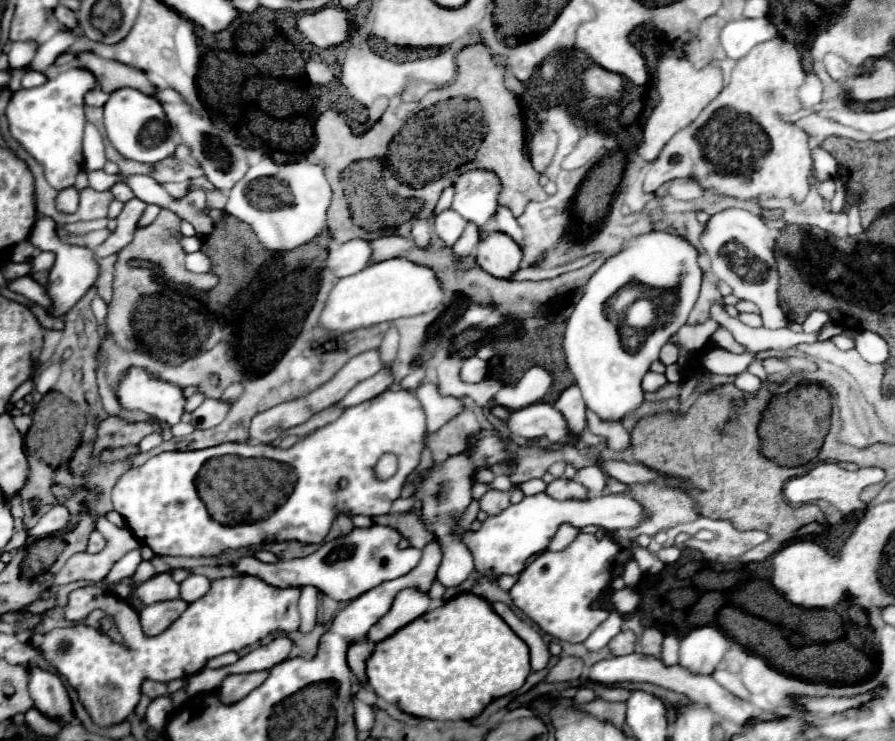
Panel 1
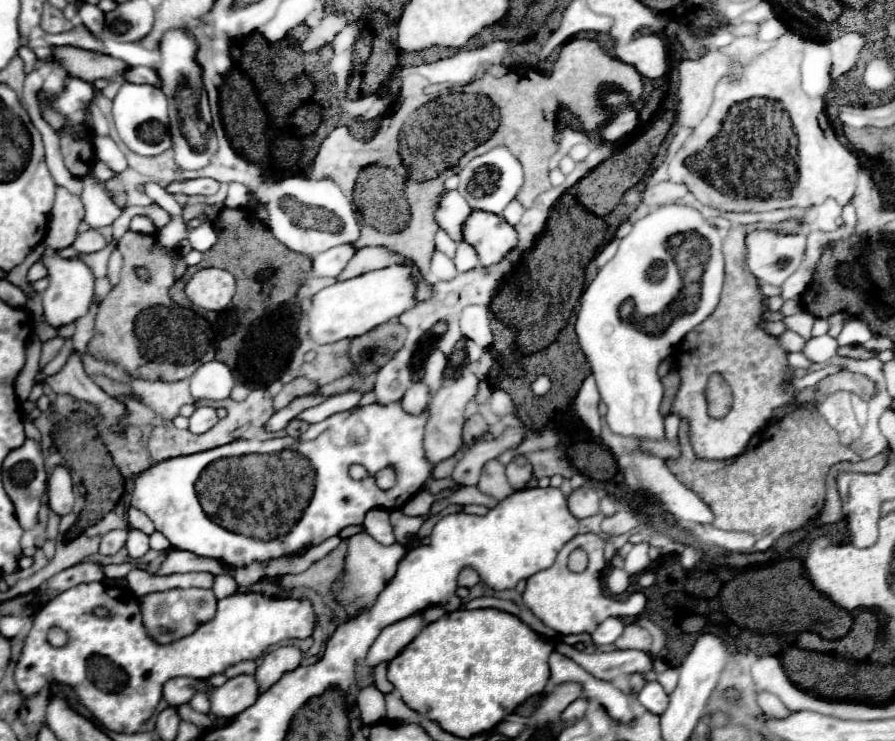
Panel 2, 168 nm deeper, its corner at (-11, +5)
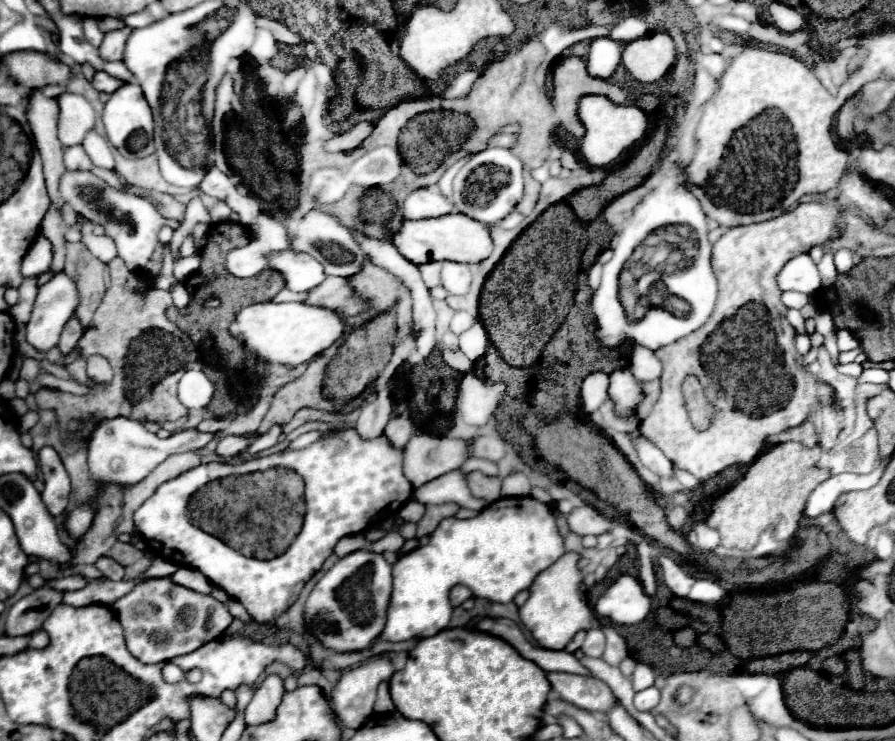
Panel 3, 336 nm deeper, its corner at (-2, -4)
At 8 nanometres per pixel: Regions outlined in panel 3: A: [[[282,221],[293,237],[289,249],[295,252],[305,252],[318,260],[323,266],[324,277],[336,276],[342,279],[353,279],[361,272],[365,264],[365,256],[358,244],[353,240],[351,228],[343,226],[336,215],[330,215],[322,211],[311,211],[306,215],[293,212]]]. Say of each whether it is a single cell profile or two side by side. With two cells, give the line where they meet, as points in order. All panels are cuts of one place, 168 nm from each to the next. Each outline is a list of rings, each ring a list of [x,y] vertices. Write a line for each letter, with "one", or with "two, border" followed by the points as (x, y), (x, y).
A: one

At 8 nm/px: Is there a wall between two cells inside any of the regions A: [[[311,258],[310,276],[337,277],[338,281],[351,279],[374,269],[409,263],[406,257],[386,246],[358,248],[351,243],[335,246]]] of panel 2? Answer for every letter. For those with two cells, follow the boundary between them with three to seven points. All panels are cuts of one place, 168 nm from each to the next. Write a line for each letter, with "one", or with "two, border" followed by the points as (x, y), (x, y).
A: two, border (358, 248), (344, 269), (336, 276)

